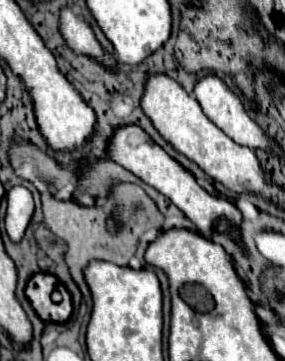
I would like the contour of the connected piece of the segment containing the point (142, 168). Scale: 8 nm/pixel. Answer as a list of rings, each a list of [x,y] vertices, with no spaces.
[[[137,125],[115,127],[113,135],[109,137],[107,155],[109,155],[111,161],[119,163],[121,167],[125,167],[133,175],[137,175],[143,183],[151,185],[153,189],[157,189],[159,193],[163,193],[165,197],[169,197],[193,221],[193,225],[203,235],[211,231],[213,223],[219,217],[229,217],[235,225],[239,225],[239,221],[241,221],[239,209],[231,201],[227,201],[223,197],[211,197],[203,187],[199,187],[199,183],[195,181],[193,173],[189,169],[185,169],[181,163],[177,163],[171,155],[167,155],[165,149],[159,147],[141,127],[137,127]]]

